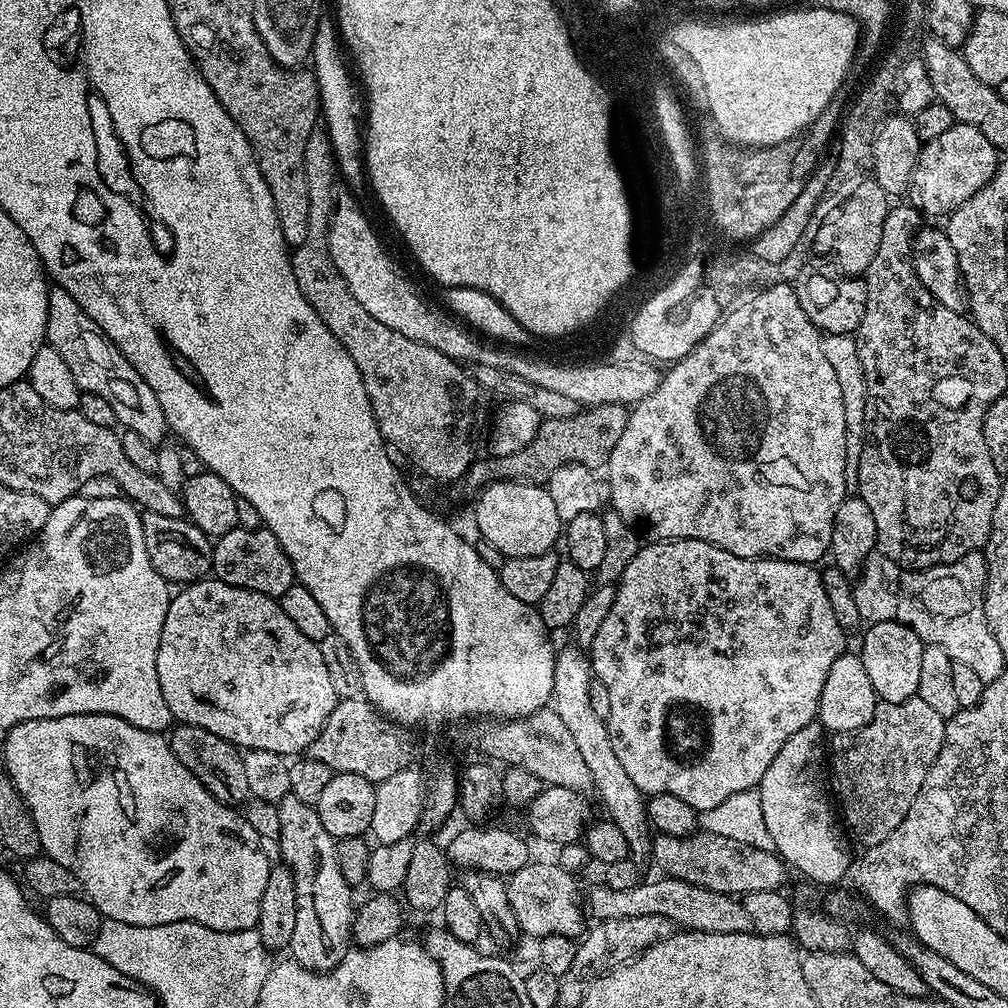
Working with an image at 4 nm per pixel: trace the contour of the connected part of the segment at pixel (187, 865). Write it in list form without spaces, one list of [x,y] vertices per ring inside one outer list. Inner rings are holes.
[[[91,712],[89,716],[63,716],[22,722],[8,731],[8,736],[2,741],[2,748],[3,771],[7,772],[14,782],[18,794],[34,818],[34,826],[38,826],[43,855],[54,858],[58,866],[66,866],[66,870],[76,875],[83,895],[100,911],[103,919],[118,919],[120,922],[140,927],[162,926],[163,923],[189,920],[216,931],[255,929],[270,867],[270,859],[268,860],[267,854],[264,853],[265,841],[260,839],[254,826],[246,822],[243,814],[233,805],[218,802],[218,798],[214,798],[210,790],[206,790],[206,786],[202,786],[202,782],[198,782],[198,778],[194,778],[194,774],[186,770],[186,766],[182,766],[182,762],[178,762],[171,743],[161,733],[130,726],[130,722],[117,716]]]

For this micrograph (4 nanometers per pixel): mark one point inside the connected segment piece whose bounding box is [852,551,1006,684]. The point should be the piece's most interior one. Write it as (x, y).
(944, 605)

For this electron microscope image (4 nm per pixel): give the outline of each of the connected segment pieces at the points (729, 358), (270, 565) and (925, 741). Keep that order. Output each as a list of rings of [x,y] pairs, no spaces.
[[[791,283],[771,286],[769,289],[762,289],[760,292],[749,295],[748,300],[741,302],[737,308],[732,308],[723,313],[720,317],[720,323],[714,330],[710,330],[710,334],[706,334],[706,338],[702,338],[702,342],[698,342],[698,346],[694,350],[690,350],[690,354],[686,354],[681,360],[675,361],[671,365],[669,372],[665,371],[660,378],[658,390],[654,390],[654,394],[650,394],[646,398],[642,398],[642,402],[631,405],[628,413],[628,421],[626,422],[626,430],[622,430],[622,434],[618,437],[618,442],[614,445],[614,450],[610,454],[606,465],[606,473],[608,472],[608,480],[606,476],[606,496],[610,501],[611,511],[617,512],[627,524],[633,526],[641,526],[645,524],[648,527],[649,537],[655,538],[657,541],[666,540],[701,540],[702,542],[710,542],[714,546],[718,546],[722,550],[726,550],[730,554],[734,554],[738,558],[750,558],[751,560],[759,560],[767,558],[770,560],[789,560],[790,562],[798,562],[799,564],[819,565],[819,560],[829,555],[832,547],[832,531],[834,530],[834,514],[838,514],[838,506],[842,506],[842,502],[849,495],[846,490],[846,414],[842,407],[842,389],[838,383],[838,377],[834,374],[834,369],[830,366],[830,361],[826,359],[826,354],[822,354],[822,333],[820,329],[814,326],[814,322],[810,322],[810,318],[806,318],[806,310],[802,310],[802,302],[798,302],[798,294],[795,287]]]
[[[239,527],[219,536],[212,545],[211,575],[230,586],[254,590],[273,598],[286,594],[286,590],[297,583],[296,571],[290,558],[286,558],[286,550],[282,550],[282,542],[278,542],[273,532],[265,527],[258,530]]]
[[[915,695],[906,698],[906,702],[877,703],[874,718],[870,718],[866,726],[857,732],[838,732],[831,737],[830,788],[834,796],[836,792],[835,799],[838,801],[843,827],[855,843],[856,840],[860,843],[861,849],[878,846],[882,838],[898,830],[902,818],[906,818],[910,810],[908,800],[914,802],[918,790],[922,790],[922,782],[926,782],[930,766],[934,766],[934,758],[938,758],[938,750],[942,750],[945,723],[946,717],[937,714],[927,702],[922,702],[922,698]]]

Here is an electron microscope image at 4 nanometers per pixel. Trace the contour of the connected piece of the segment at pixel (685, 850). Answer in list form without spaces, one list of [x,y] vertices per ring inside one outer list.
[[[696,830],[689,836],[672,837],[657,835],[652,841],[650,860],[661,868],[664,876],[672,876],[682,882],[690,882],[694,886],[709,888],[715,892],[729,894],[743,894],[770,890],[771,892],[783,889],[784,879],[790,875],[790,869],[779,855],[773,850],[758,850],[758,846],[746,846],[746,842],[734,842],[734,838],[722,838],[722,834]]]

